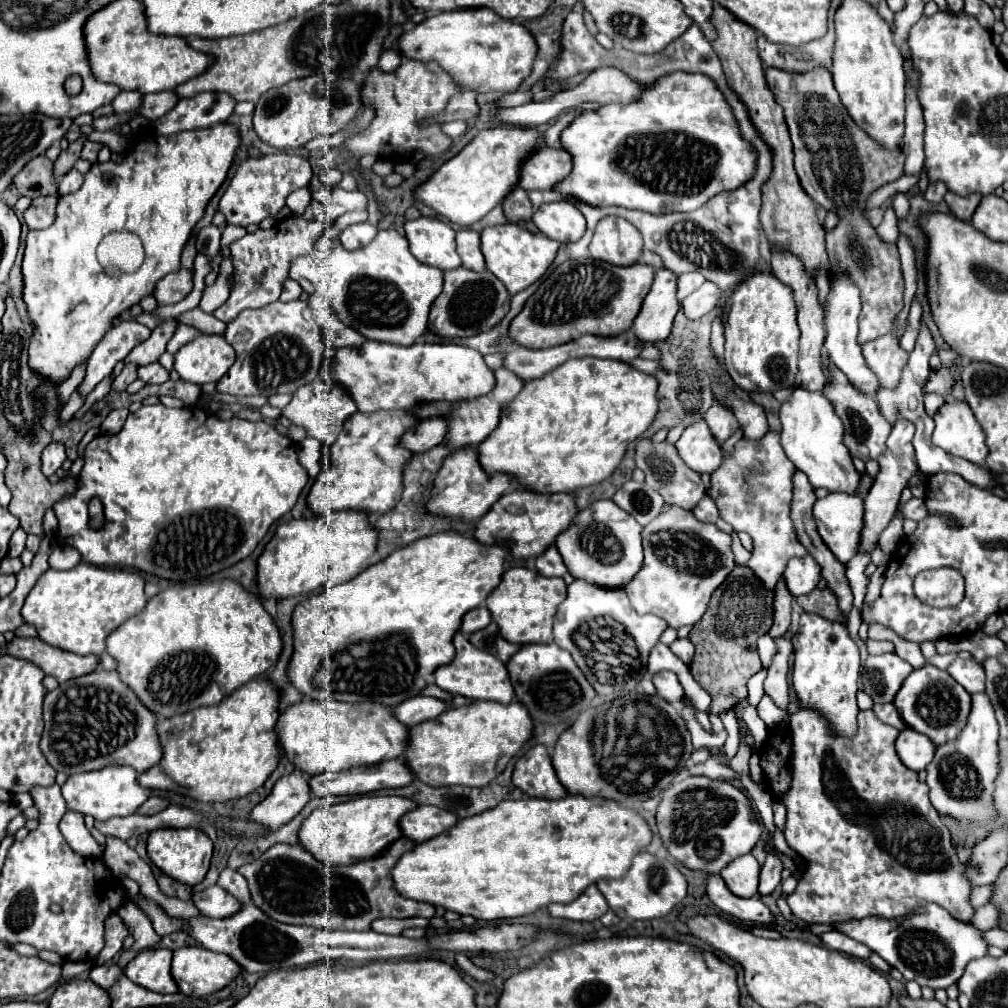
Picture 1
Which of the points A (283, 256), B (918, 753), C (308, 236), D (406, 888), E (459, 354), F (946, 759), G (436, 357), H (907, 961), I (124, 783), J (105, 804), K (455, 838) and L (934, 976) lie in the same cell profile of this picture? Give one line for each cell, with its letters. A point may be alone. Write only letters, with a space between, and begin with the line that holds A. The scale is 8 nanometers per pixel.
A C
B
D K
E G
F
H L
I J

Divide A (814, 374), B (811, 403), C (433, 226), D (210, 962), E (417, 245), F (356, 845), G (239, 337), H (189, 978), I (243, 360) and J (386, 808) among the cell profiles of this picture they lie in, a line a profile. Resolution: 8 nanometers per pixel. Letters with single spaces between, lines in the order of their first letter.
A
B
C E
D H
F J
G I

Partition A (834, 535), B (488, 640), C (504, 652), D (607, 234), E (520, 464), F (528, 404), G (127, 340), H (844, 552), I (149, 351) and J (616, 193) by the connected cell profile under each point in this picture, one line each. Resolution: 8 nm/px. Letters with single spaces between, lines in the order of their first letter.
A H
B C
D
E F
G
I
J

